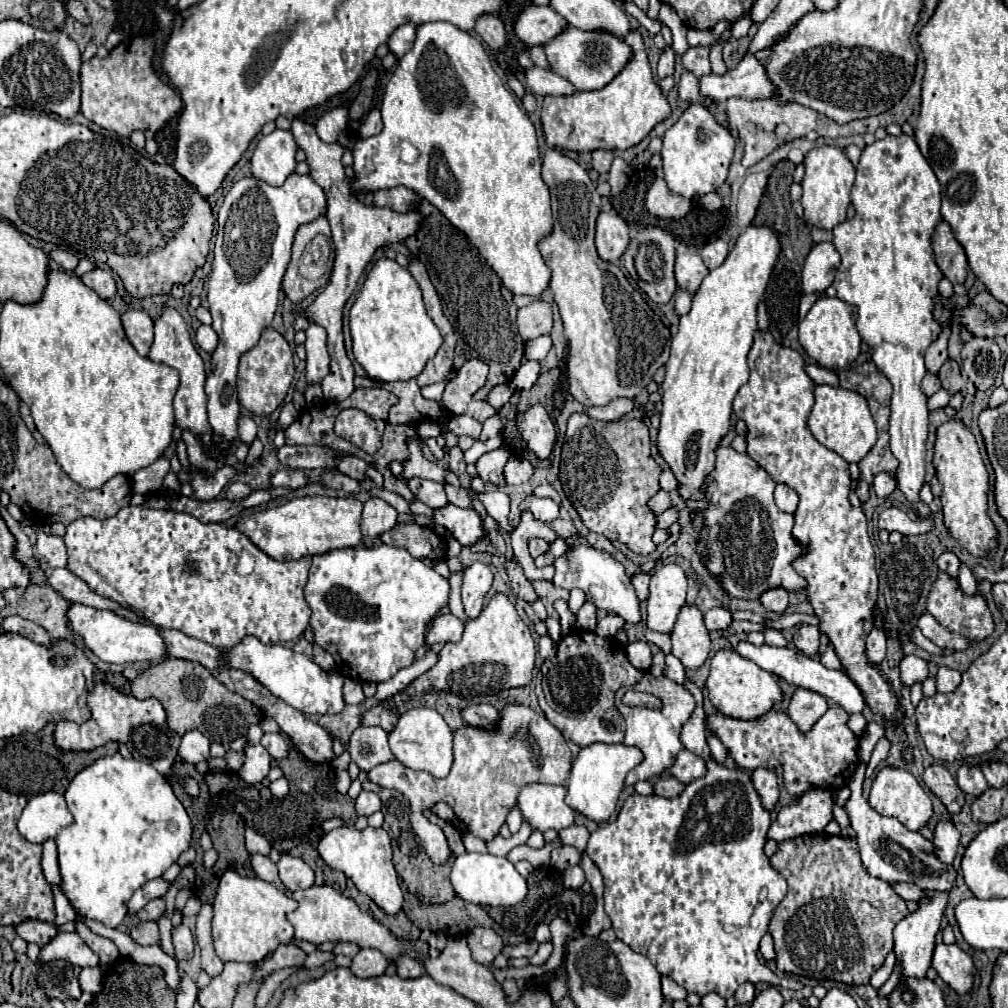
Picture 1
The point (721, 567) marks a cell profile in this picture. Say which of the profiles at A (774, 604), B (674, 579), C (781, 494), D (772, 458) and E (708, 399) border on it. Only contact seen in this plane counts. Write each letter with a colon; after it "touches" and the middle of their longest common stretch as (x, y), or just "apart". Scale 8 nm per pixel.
A: touches (774, 587)
B: apart
C: touches (776, 502)
D: touches (800, 556)
E: touches (704, 486)

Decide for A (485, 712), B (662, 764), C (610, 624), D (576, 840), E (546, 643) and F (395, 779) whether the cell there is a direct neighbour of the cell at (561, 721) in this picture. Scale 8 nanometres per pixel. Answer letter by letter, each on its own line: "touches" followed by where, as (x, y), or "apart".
A: apart
B: touches (616, 706)
C: touches (602, 637)
D: apart
E: touches (554, 654)
F: touches (555, 727)

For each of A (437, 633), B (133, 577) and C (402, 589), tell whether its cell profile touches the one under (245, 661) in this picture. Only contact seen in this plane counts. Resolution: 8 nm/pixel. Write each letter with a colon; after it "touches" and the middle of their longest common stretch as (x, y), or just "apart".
A: apart
B: touches (258, 639)
C: touches (341, 673)

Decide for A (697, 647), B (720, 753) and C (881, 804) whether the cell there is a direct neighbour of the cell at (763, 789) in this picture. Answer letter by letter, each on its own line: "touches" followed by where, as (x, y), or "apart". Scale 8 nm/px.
A: apart
B: apart
C: apart

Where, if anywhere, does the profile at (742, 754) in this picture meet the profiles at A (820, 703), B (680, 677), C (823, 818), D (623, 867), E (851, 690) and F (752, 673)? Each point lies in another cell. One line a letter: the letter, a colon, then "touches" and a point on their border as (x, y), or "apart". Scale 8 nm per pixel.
A: touches (811, 727)
B: apart
C: touches (812, 790)
D: touches (743, 769)
E: touches (844, 710)
F: touches (742, 718)

